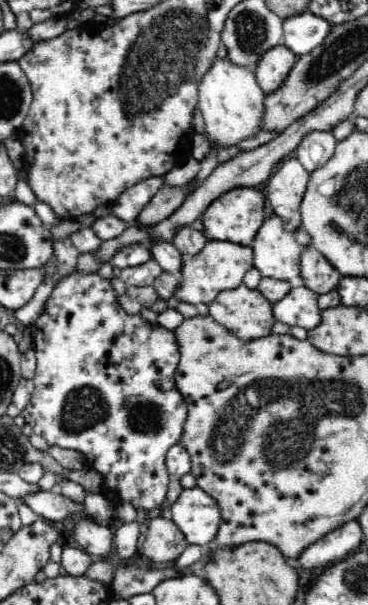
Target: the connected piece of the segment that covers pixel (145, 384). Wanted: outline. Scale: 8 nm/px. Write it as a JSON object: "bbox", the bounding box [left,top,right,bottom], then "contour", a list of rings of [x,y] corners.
{"bbox":[21,271,187,513],"contour":[[[73,271],[56,283],[53,291],[45,300],[44,312],[34,321],[35,323],[26,329],[31,334],[33,349],[36,353],[36,374],[31,401],[23,409],[21,415],[24,417],[26,424],[33,429],[33,433],[43,436],[43,439],[51,447],[75,449],[75,451],[81,452],[84,455],[85,467],[95,470],[103,476],[103,486],[100,492],[104,497],[107,497],[107,499],[115,498],[119,502],[129,501],[135,506],[135,509],[142,507],[148,513],[153,508],[162,505],[167,495],[170,474],[165,463],[166,453],[170,447],[180,443],[187,417],[185,398],[177,389],[174,378],[180,360],[179,346],[174,331],[167,330],[158,324],[152,325],[141,314],[125,312],[121,308],[117,296],[113,286],[111,286],[111,279],[105,279],[99,276],[97,272],[87,274],[87,272]]]}

